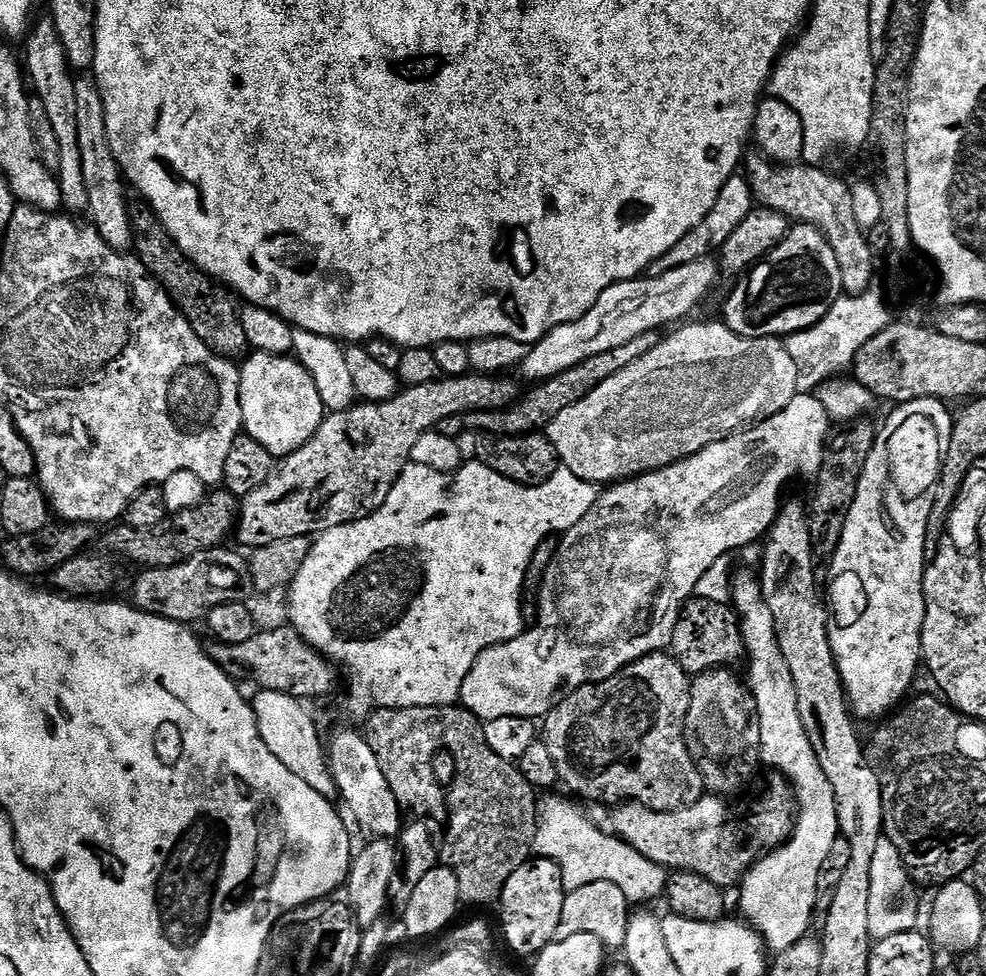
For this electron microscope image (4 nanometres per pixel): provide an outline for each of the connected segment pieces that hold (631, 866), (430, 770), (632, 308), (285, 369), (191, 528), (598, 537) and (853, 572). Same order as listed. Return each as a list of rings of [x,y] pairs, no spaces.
[[[554,800],[541,809],[533,849],[537,857],[552,860],[560,866],[565,893],[581,889],[590,882],[613,882],[631,905],[642,906],[644,902],[661,897],[667,889],[667,869],[644,858],[624,840],[605,832],[568,800]]]
[[[381,708],[373,711],[368,725],[362,728],[364,741],[374,750],[390,790],[394,790],[401,809],[413,812],[413,817],[443,817],[446,812],[446,788],[434,778],[434,754],[441,751],[440,720],[427,720],[424,714],[406,714],[402,708]]]
[[[705,258],[666,270],[666,274],[644,274],[635,280],[623,280],[610,286],[601,294],[598,302],[586,310],[586,314],[553,326],[539,342],[531,345],[526,358],[518,365],[519,375],[525,381],[532,380],[528,382],[543,382],[586,362],[586,358],[606,354],[606,350],[618,350],[618,346],[626,346],[626,342],[634,342],[634,338],[642,334],[679,325],[688,318],[683,316],[690,315],[711,292],[716,284],[716,272],[718,276],[717,261]]]
[[[253,351],[240,368],[240,405],[244,419],[243,431],[258,442],[262,442],[262,446],[270,450],[273,458],[289,456],[294,450],[306,446],[306,442],[314,438],[318,426],[326,415],[322,398],[318,398],[318,386],[314,386],[314,378],[310,378],[310,374],[302,367],[299,360],[291,355],[275,356],[257,351]]]
[[[212,490],[198,506],[166,514],[162,522],[157,522],[154,526],[131,528],[129,524],[120,522],[109,527],[105,531],[109,532],[102,536],[103,551],[121,561],[129,560],[132,564],[140,564],[141,569],[178,566],[194,554],[221,547],[227,541],[224,539],[233,535],[237,515],[238,497],[227,490]]]
[[[797,394],[778,414],[759,421],[747,430],[741,430],[734,436],[727,436],[724,440],[714,442],[698,454],[680,460],[676,464],[660,468],[656,472],[648,472],[645,476],[634,476],[630,480],[619,481],[607,490],[601,491],[596,497],[590,514],[586,514],[582,522],[578,522],[569,532],[559,537],[560,549],[553,554],[548,568],[546,564],[543,569],[540,582],[540,613],[535,624],[521,632],[518,638],[490,646],[476,659],[470,674],[466,674],[466,682],[462,682],[459,703],[482,722],[498,718],[522,718],[535,721],[536,716],[547,717],[548,713],[553,712],[571,692],[578,691],[582,686],[608,680],[614,674],[621,672],[627,664],[633,664],[635,660],[649,656],[652,652],[665,651],[671,642],[671,635],[674,634],[674,626],[678,622],[680,611],[689,600],[693,599],[698,586],[698,578],[702,578],[702,574],[706,574],[706,570],[714,566],[714,562],[725,559],[729,555],[727,552],[732,552],[735,548],[744,548],[747,544],[754,543],[756,539],[759,541],[767,537],[768,529],[775,522],[776,514],[782,507],[780,491],[795,476],[814,478],[819,474],[826,445],[830,440],[828,426],[830,426],[829,416],[823,409],[822,403],[816,400],[815,395]]]
[[[918,398],[914,402],[906,402],[891,409],[893,412],[889,414],[884,428],[882,424],[882,427],[876,433],[876,441],[870,450],[870,458],[866,458],[866,466],[862,470],[862,478],[858,482],[858,494],[850,506],[850,514],[846,518],[846,526],[842,530],[842,538],[838,542],[836,552],[830,557],[832,581],[829,582],[828,588],[826,584],[830,646],[836,659],[836,669],[840,672],[840,681],[844,684],[844,694],[849,709],[857,721],[876,719],[876,721],[879,721],[881,718],[887,717],[913,691],[914,676],[922,666],[920,635],[922,634],[924,611],[926,610],[926,602],[924,601],[926,591],[924,586],[926,526],[930,522],[932,495],[936,485],[940,482],[940,465],[942,463],[942,436],[940,440],[940,432],[936,429],[936,424],[946,423],[945,425],[947,425],[949,423],[948,408],[949,405],[945,401],[935,400],[934,398]]]

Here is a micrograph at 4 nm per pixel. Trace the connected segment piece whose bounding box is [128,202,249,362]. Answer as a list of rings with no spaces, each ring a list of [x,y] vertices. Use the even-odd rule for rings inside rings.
[[[133,203],[128,209],[132,219],[136,259],[142,262],[142,266],[146,266],[148,275],[160,283],[160,287],[172,299],[176,309],[184,315],[186,322],[190,322],[194,334],[202,338],[204,345],[215,356],[222,356],[229,362],[239,361],[249,351],[249,347],[246,342],[246,330],[242,330],[237,297],[220,281],[213,280],[194,264],[191,256],[187,256],[178,246],[178,242],[170,238],[170,234],[147,203],[139,203]]]

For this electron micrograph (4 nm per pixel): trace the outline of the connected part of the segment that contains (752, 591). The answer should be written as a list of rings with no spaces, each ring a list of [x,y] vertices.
[[[748,576],[737,579],[732,585],[730,600],[740,617],[740,629],[744,635],[748,664],[746,683],[756,699],[760,723],[760,758],[765,765],[768,763],[770,767],[777,768],[780,771],[777,773],[790,782],[798,809],[791,836],[780,847],[761,856],[738,885],[739,915],[759,932],[765,949],[775,954],[790,950],[794,942],[809,935],[811,928],[808,927],[814,924],[816,910],[818,870],[822,870],[822,862],[826,854],[830,854],[830,846],[834,846],[840,836],[840,823],[830,778],[822,774],[822,766],[818,766],[814,746],[810,746],[810,738],[806,738],[806,730],[798,714],[794,678],[790,675],[790,666],[786,666],[786,658],[782,658],[774,614],[770,614],[770,606],[766,606],[759,579],[752,577],[751,580]]]

